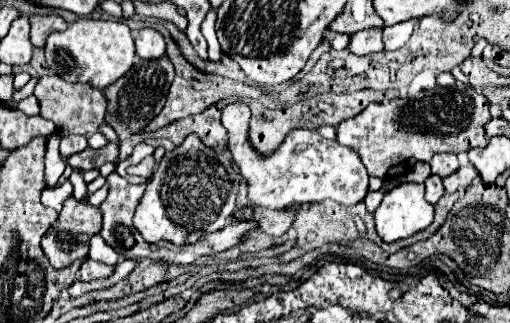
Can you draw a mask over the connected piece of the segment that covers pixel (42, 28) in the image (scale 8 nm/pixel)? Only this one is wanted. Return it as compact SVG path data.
M32 16L30 18L30 40L36 48L42 48L46 44L46 38L52 32L62 32L64 28L68 28L68 22L64 22L58 16Z

